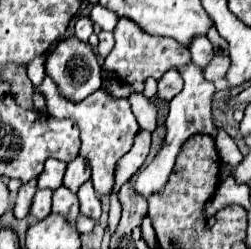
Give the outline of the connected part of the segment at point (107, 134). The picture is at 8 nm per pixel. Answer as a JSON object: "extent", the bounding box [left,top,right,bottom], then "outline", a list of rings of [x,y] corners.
{"extent":[38,78,140,194],"outline":[[[44,78],[44,82],[38,86],[38,90],[46,96],[48,112],[54,118],[70,118],[80,126],[80,154],[88,160],[92,166],[92,184],[98,194],[110,194],[114,186],[114,164],[132,148],[134,134],[138,134],[140,126],[132,114],[132,108],[126,98],[114,98],[106,90],[98,90],[82,104],[70,104],[58,94],[56,84],[50,78]]]}

